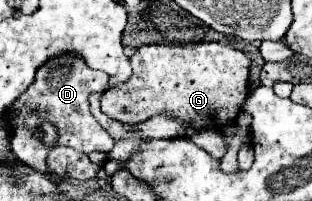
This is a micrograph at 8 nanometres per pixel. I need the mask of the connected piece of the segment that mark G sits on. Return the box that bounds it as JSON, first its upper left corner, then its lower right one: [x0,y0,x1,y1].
[102,42,250,136]

